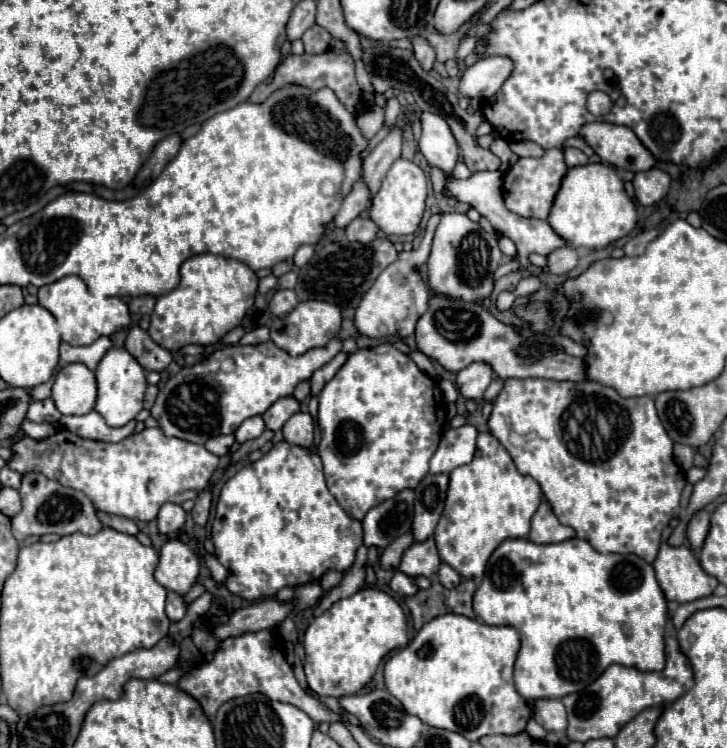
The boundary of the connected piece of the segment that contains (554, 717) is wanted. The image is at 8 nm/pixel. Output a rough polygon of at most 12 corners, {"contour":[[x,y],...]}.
{"contour":[[538,700],[532,718],[548,732],[566,730],[560,700]]}

